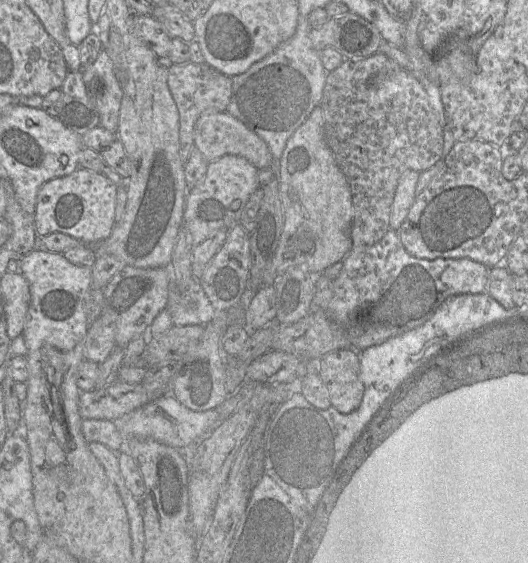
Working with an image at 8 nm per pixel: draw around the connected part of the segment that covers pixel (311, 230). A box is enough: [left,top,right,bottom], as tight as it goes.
[262,106,353,286]

